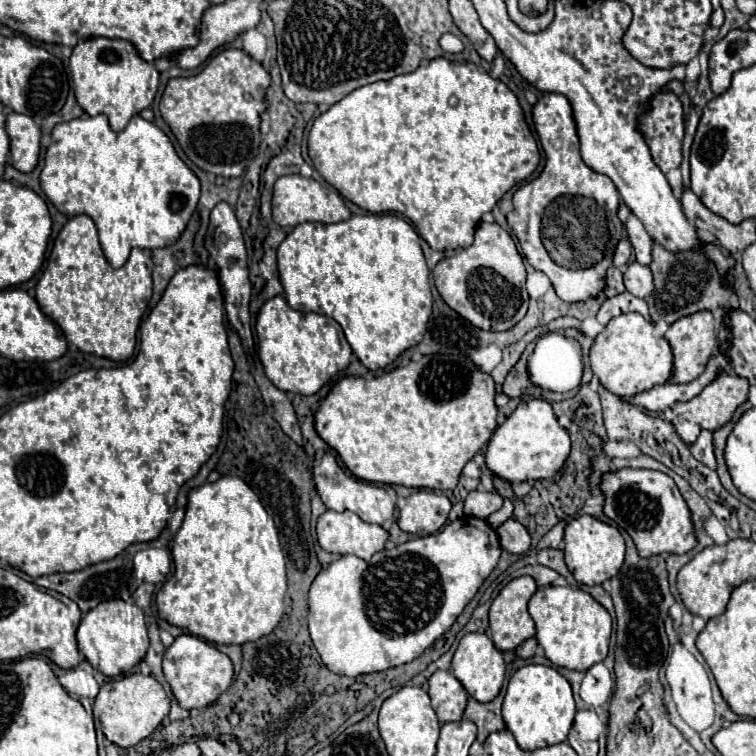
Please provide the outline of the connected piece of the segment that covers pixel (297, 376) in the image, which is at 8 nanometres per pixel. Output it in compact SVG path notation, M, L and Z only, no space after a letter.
M275 296L261 306L255 332L257 356L263 364L263 372L283 392L303 396L315 394L337 372L345 370L351 360L351 346L333 318L313 312L297 312L285 302L283 296Z

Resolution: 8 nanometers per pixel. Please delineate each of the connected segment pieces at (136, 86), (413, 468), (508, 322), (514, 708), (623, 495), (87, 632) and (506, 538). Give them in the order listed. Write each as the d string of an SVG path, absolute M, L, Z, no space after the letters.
M101 36L83 38L73 48L69 66L73 74L73 91L79 106L89 116L105 114L109 118L109 126L115 132L121 132L135 114L149 108L159 88L157 68L139 58L135 48L125 40L111 40Z
M423 356L377 378L345 376L335 382L315 412L317 434L341 456L353 476L365 482L431 490L455 488L463 466L489 442L495 428L497 406L493 378L477 370L465 356Z
M479 222L475 242L437 262L433 268L433 280L441 298L481 330L509 330L527 312L529 294L525 290L523 258L519 256L509 232L495 222Z
M527 664L519 668L503 698L503 720L523 750L537 750L567 740L575 716L575 700L569 682L551 666Z
M621 468L617 472L605 472L599 488L605 496L603 514L633 538L639 556L649 558L665 552L685 554L695 546L689 508L673 478L667 474L655 470Z
M121 598L101 602L81 618L81 624L77 628L77 644L85 660L105 676L113 678L123 674L125 670L131 670L141 662L149 648L143 610L135 604L127 604Z
M513 518L505 520L495 532L499 536L501 548L511 552L511 554L525 554L531 546L531 538L529 538L527 528Z

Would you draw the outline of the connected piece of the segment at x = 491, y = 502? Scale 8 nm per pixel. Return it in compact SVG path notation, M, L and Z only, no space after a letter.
M473 490L465 498L465 514L485 520L489 514L497 512L503 506L503 498L495 492L487 490Z

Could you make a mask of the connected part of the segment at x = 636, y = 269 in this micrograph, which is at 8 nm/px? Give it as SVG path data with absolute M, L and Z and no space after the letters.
M629 262L627 270L623 272L623 284L625 284L625 290L631 292L633 296L645 298L653 292L653 274L647 266Z

